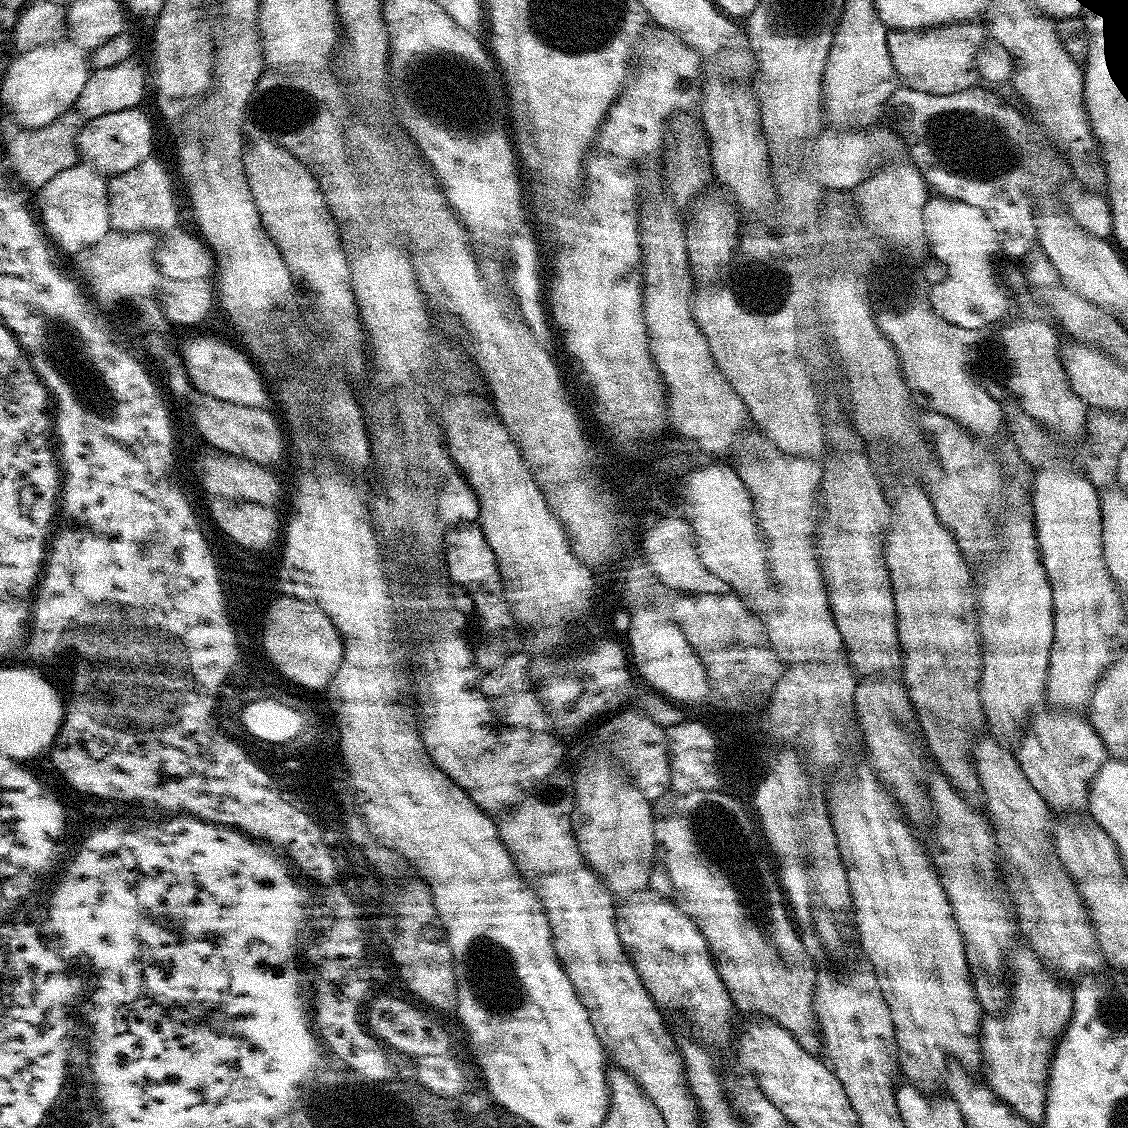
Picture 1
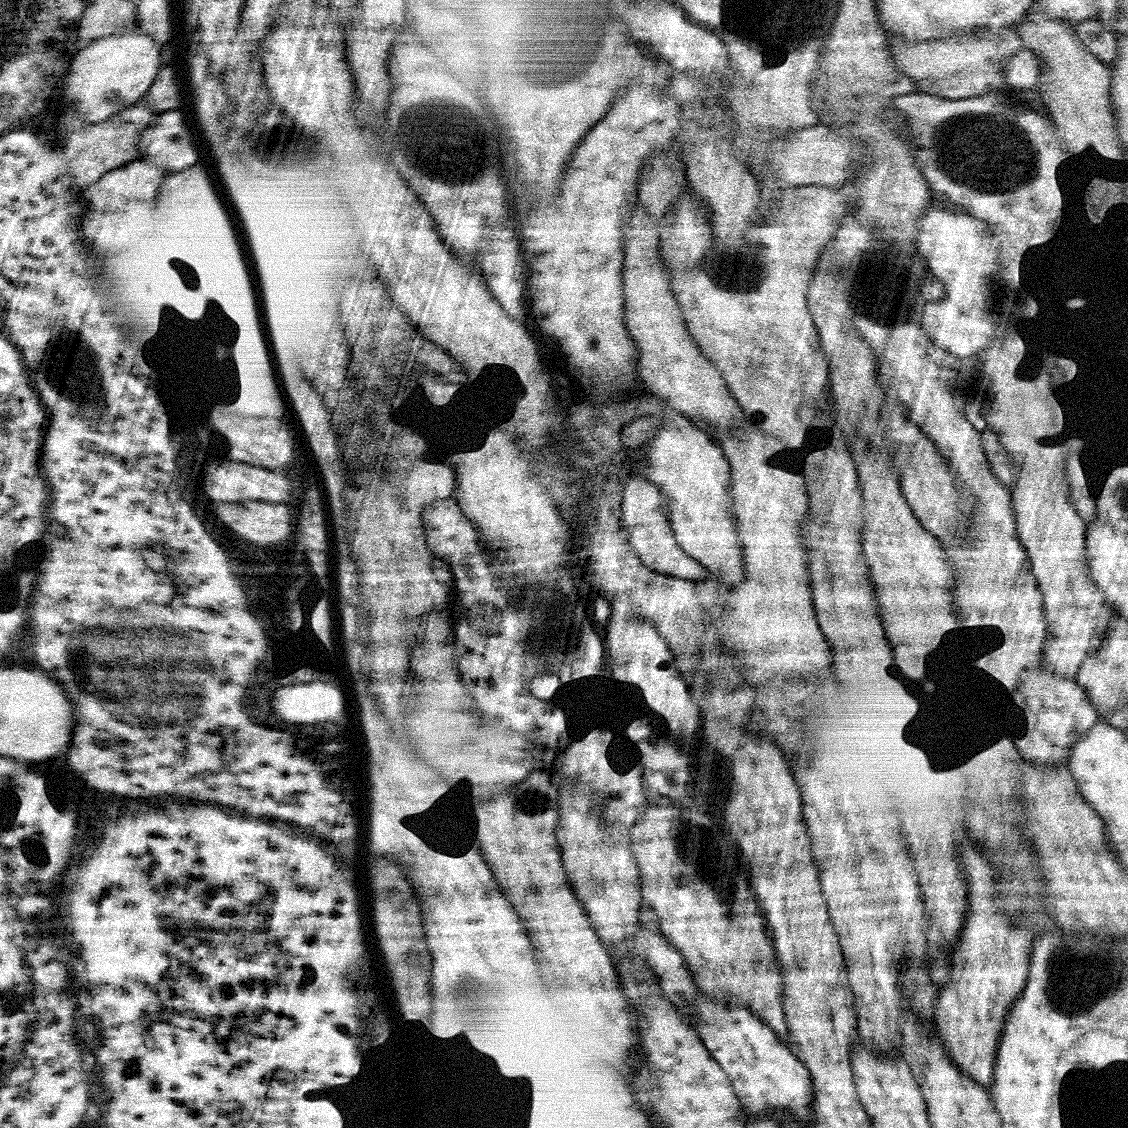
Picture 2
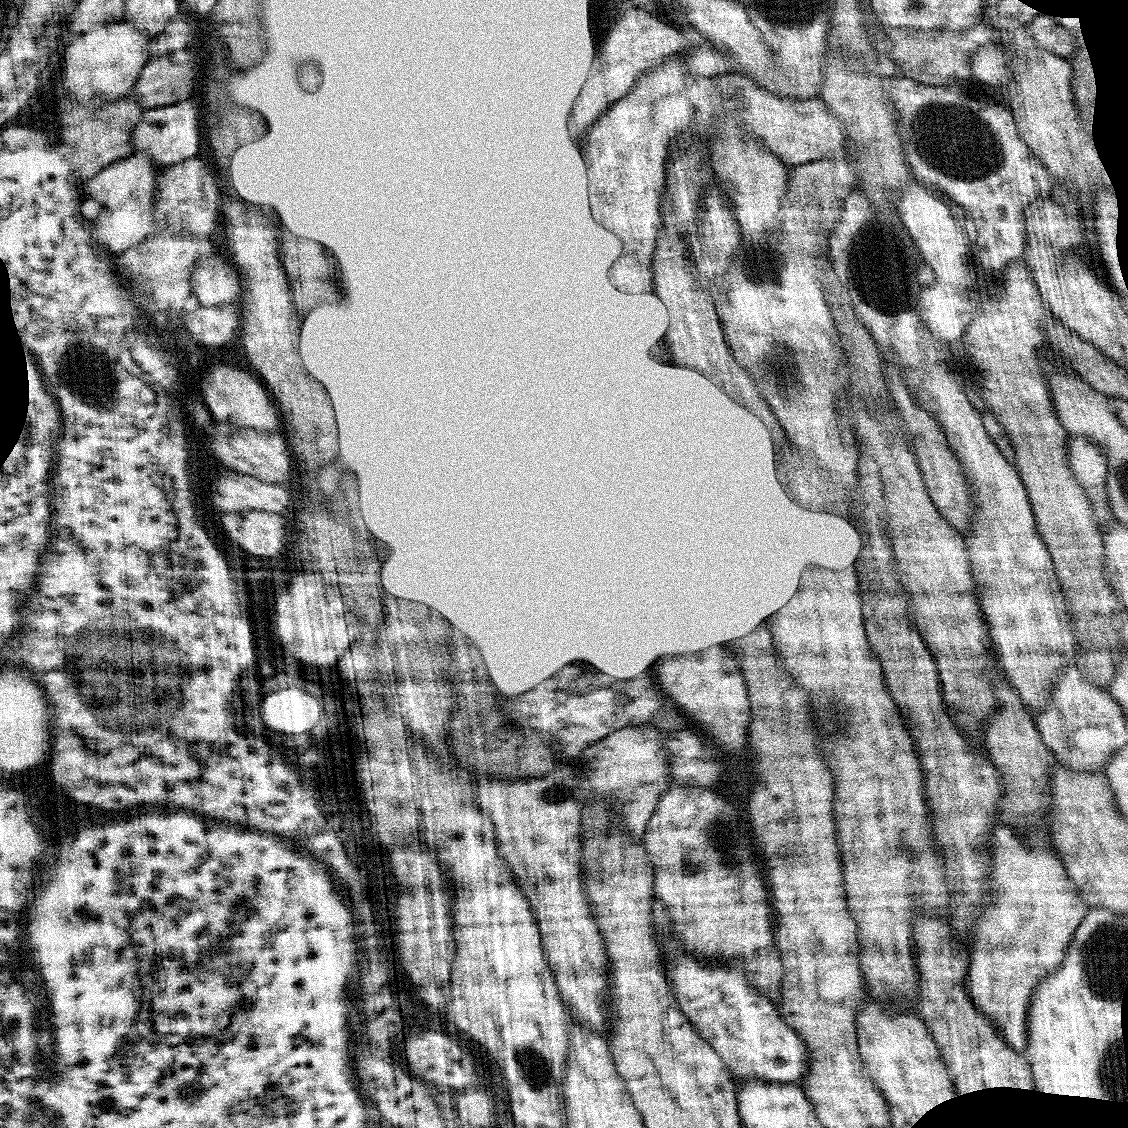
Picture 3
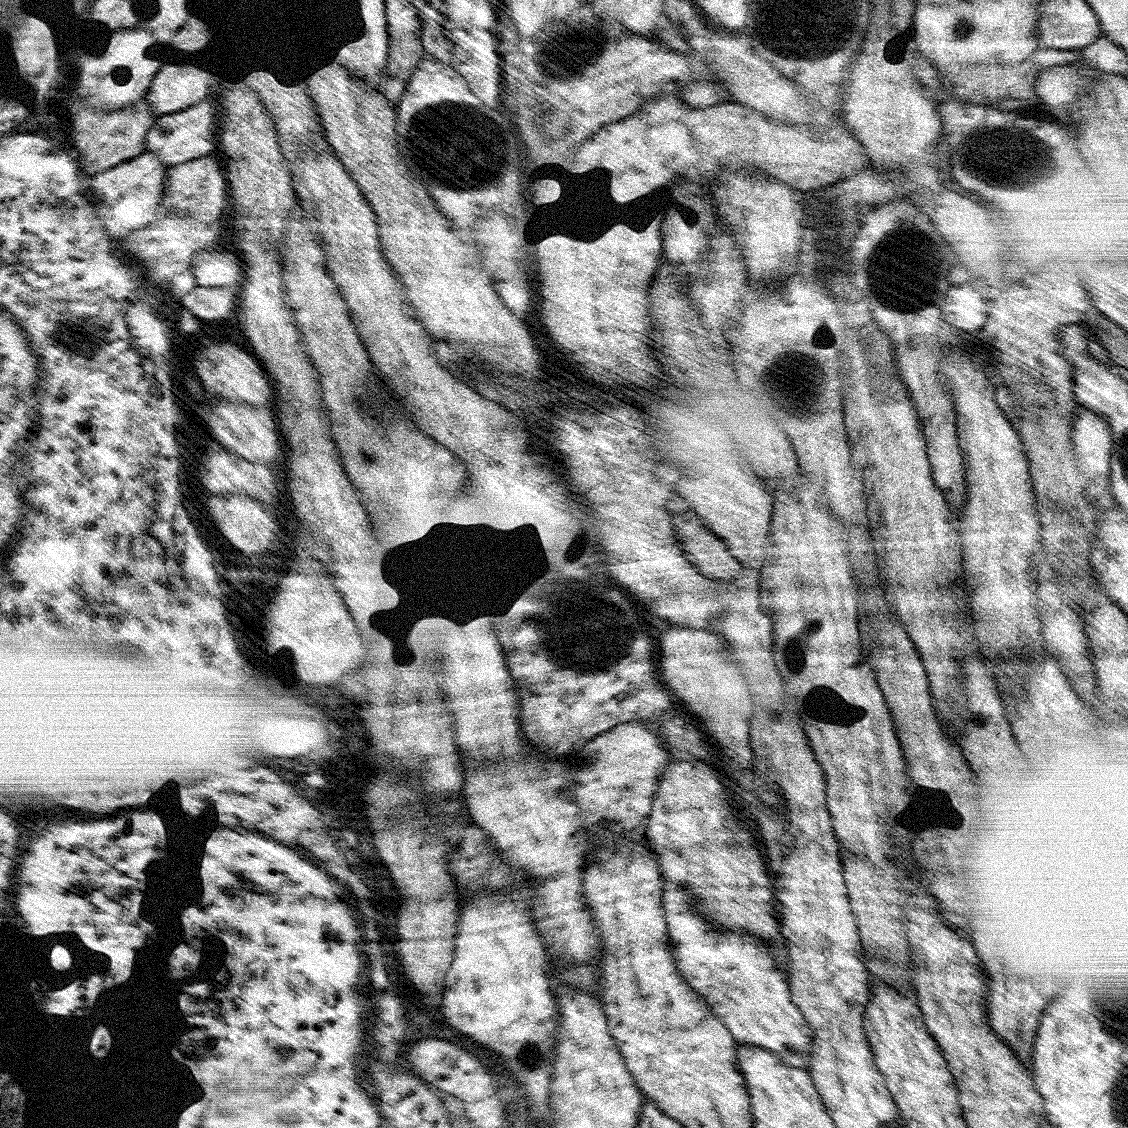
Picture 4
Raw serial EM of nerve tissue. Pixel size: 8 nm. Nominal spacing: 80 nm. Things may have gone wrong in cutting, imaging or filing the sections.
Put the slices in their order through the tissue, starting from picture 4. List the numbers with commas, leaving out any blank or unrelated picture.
4, 3, 2, 1

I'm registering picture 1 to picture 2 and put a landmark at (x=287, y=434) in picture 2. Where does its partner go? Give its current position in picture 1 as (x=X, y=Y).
(x=283, y=435)

